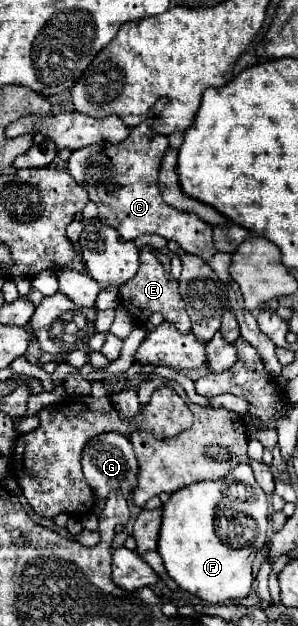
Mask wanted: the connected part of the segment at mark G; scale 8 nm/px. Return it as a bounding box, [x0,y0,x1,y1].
[81,432,137,498]

